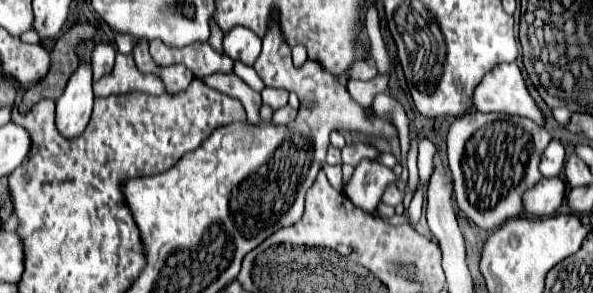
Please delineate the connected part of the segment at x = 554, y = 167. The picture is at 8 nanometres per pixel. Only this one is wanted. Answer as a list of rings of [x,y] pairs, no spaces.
[[[552,139],[550,145],[542,153],[542,161],[540,161],[542,175],[544,177],[560,177],[564,161],[566,161],[566,153],[564,153],[562,143],[558,139]]]

